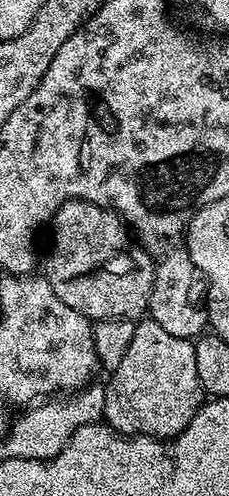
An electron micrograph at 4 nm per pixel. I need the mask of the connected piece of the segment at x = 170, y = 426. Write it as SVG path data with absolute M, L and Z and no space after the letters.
M143 318L135 326L132 345L128 345L128 353L124 353L124 361L115 371L109 372L105 380L106 396L104 397L104 413L102 419L106 426L117 431L119 435L151 435L153 439L175 439L196 417L198 408L204 402L204 392L200 385L200 373L196 373L196 353L191 340L172 337L165 329L160 329L156 321Z

